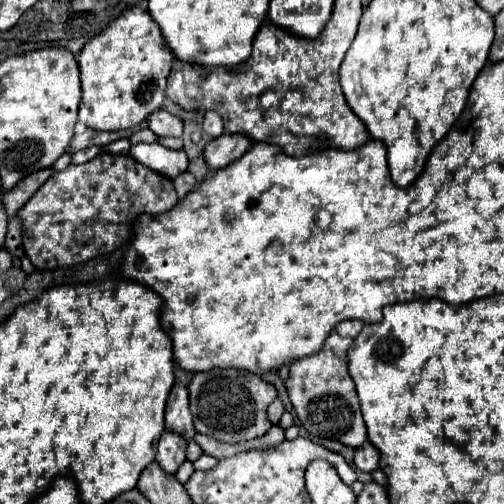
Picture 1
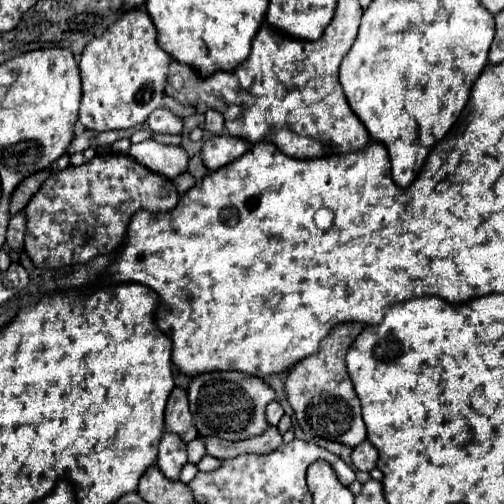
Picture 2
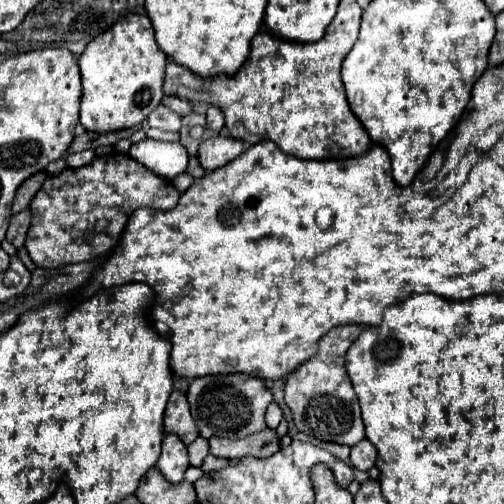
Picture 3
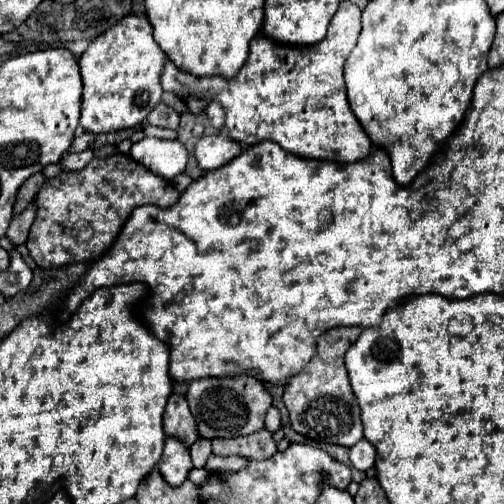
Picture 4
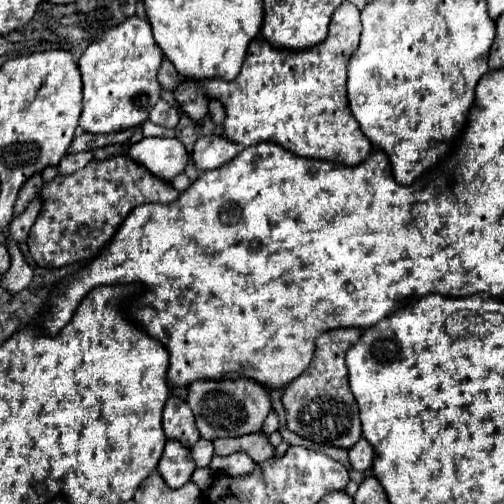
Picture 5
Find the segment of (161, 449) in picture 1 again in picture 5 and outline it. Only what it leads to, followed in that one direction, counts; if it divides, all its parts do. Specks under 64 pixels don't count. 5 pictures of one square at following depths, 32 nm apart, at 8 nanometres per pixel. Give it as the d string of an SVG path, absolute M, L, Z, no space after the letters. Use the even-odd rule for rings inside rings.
M168 440L162 460L158 464L158 472L164 478L164 482L170 488L180 488L190 480L194 468L196 464L190 456L190 450L182 444L176 444L176 440Z

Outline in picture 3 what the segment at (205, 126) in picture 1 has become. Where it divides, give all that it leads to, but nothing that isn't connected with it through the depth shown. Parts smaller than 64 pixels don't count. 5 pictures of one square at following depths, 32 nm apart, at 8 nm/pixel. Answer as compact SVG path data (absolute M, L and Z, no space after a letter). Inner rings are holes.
M210 106L208 112L206 112L206 126L214 132L220 132L224 128L224 114L216 108L216 106Z

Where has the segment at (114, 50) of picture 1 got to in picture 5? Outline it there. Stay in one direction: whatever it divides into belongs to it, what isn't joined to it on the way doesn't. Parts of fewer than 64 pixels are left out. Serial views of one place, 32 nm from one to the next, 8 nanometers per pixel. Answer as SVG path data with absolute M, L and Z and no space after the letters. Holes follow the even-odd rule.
M130 16L122 24L110 28L102 38L94 40L78 60L84 82L80 126L92 134L108 134L146 122L148 112L156 106L162 94L158 82L162 60L164 52L152 38L152 28L146 18Z

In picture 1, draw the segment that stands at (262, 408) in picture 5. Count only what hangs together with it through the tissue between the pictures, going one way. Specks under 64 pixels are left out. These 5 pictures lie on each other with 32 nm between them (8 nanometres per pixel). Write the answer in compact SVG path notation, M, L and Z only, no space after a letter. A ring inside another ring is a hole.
M212 368L208 372L196 372L188 384L188 392L194 428L200 434L208 434L226 444L238 444L260 438L272 428L266 408L272 400L276 400L278 392L274 384L264 382L258 374L236 368Z

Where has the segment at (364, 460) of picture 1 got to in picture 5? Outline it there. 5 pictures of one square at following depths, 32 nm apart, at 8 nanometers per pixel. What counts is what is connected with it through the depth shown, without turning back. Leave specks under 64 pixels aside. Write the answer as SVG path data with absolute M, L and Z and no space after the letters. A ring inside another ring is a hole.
M360 440L356 442L350 450L348 450L348 458L350 458L350 466L354 470L368 470L372 468L372 462L374 462L374 448L372 444L368 444L368 440Z

